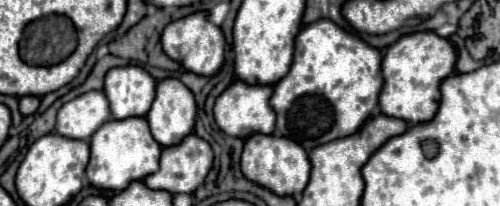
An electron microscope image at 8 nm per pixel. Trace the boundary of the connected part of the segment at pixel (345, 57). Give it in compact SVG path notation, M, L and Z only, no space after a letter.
M319 19L305 25L295 41L295 57L289 73L275 83L271 97L271 107L277 113L277 135L295 139L307 153L323 143L329 143L339 137L353 135L371 115L377 105L379 93L383 87L381 77L381 53L379 49L367 45L357 35L341 29L331 19Z

